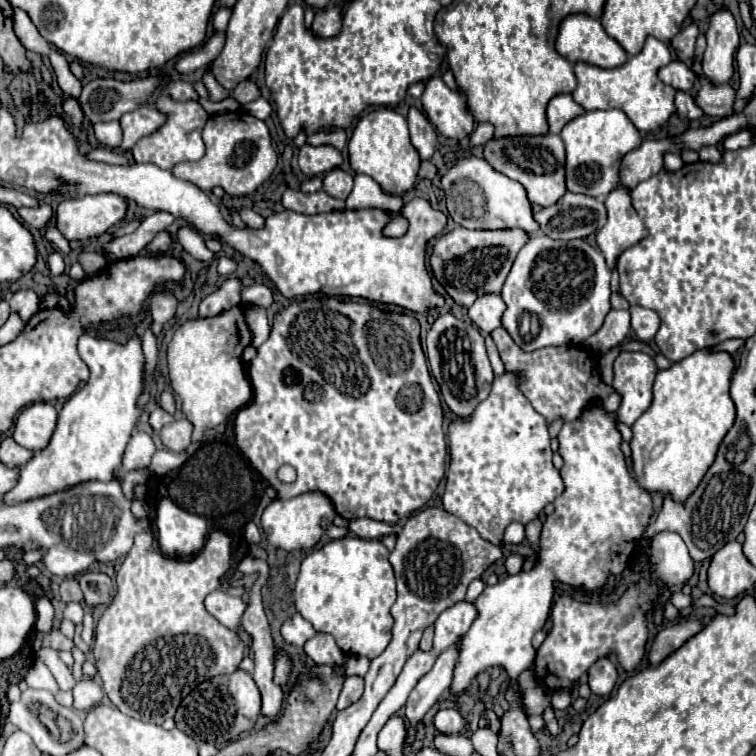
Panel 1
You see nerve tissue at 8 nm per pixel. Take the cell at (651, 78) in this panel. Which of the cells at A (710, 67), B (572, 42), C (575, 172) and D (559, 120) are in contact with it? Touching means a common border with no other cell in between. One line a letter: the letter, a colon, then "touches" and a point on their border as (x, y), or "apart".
A: apart
B: touches (601, 66)
C: touches (622, 112)
D: touches (577, 102)

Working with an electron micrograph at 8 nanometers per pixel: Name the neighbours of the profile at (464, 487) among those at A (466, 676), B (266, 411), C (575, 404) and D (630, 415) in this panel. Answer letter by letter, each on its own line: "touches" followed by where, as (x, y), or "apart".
A: touches (564, 486)
B: touches (447, 450)
C: touches (526, 396)
D: apart

